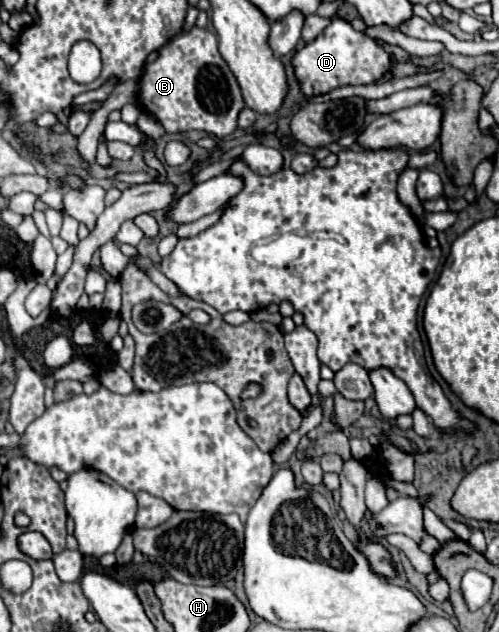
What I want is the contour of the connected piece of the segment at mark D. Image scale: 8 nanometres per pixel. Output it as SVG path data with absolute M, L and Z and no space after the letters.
M336 19L322 31L322 35L296 51L290 63L300 83L300 91L304 95L318 95L342 85L368 85L378 81L388 71L388 53L376 39L358 33L348 21Z

